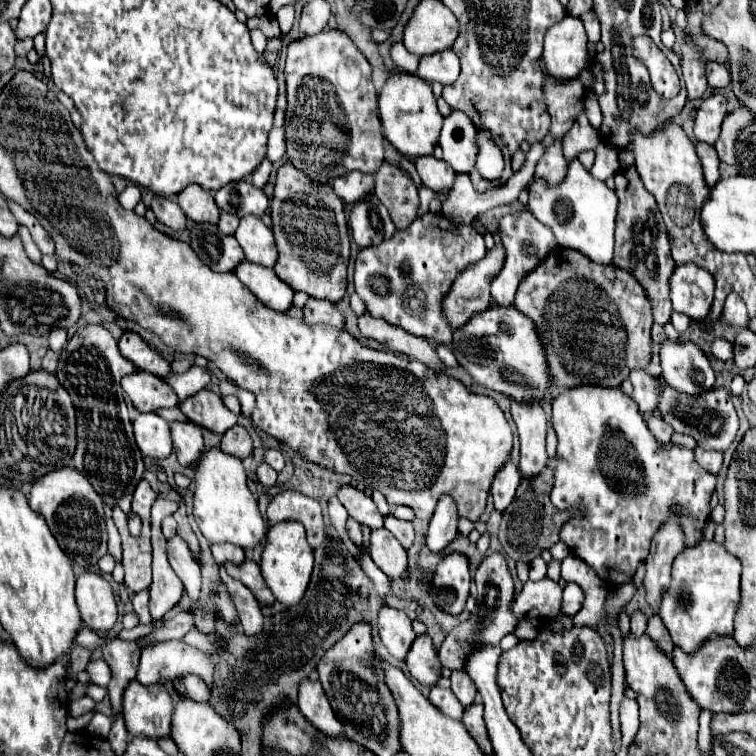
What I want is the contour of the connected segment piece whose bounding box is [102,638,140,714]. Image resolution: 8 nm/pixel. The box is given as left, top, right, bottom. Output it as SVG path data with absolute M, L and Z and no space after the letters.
M114 638L108 640L108 644L102 648L102 656L112 668L112 682L108 686L108 694L112 700L112 712L118 714L122 710L122 692L128 686L128 682L136 678L140 646L136 642Z

